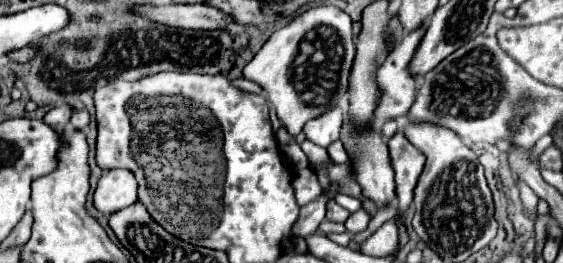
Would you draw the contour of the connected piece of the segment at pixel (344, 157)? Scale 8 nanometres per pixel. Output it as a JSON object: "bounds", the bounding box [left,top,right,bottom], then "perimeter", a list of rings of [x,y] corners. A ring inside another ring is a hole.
{"bounds":[326,141,348,163],"perimeter":[[[336,141],[336,143],[328,145],[326,151],[328,151],[328,155],[330,155],[330,159],[332,159],[334,163],[348,163],[348,153],[344,151],[342,141]]]}

